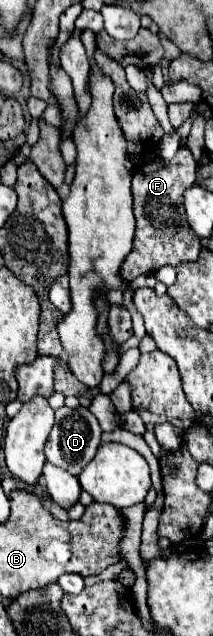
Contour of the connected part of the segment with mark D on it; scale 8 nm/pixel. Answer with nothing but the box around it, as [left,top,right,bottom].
[46,406,102,476]

